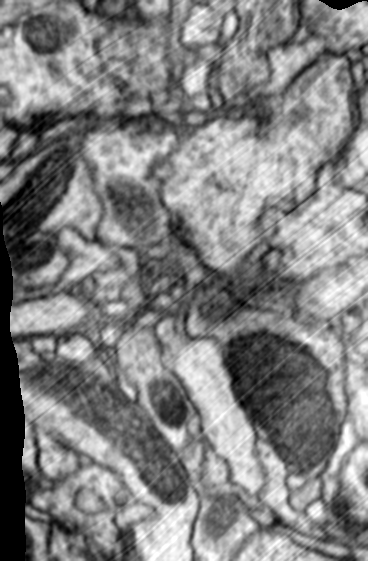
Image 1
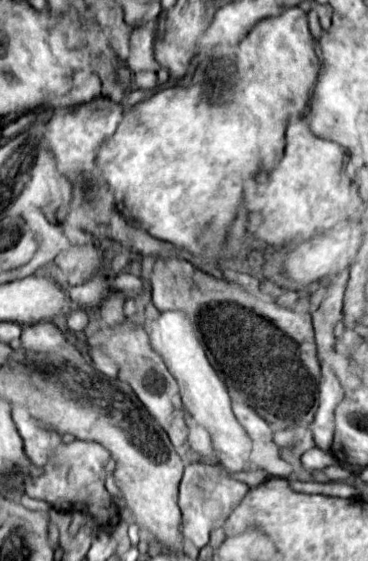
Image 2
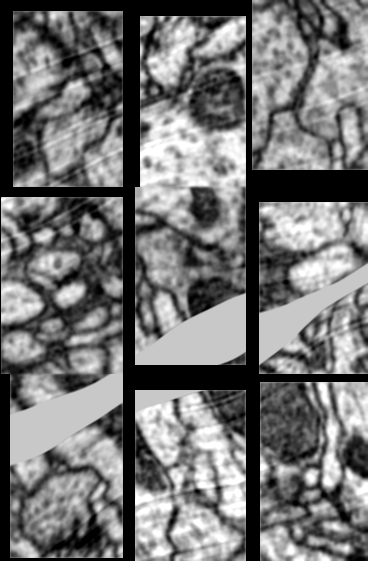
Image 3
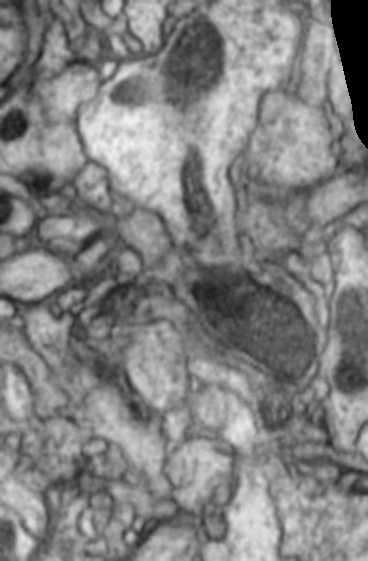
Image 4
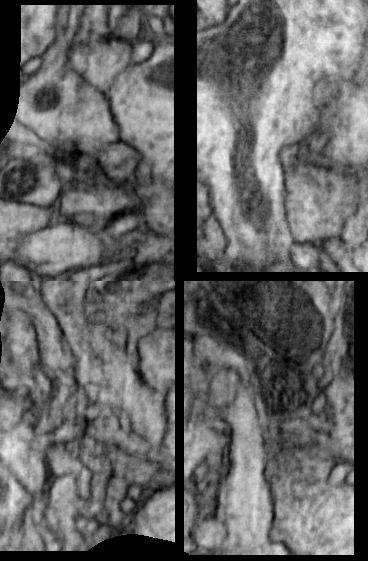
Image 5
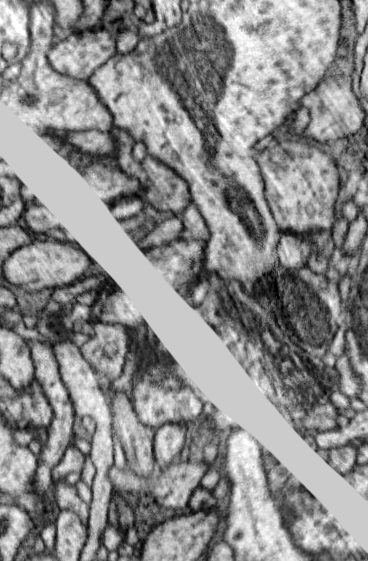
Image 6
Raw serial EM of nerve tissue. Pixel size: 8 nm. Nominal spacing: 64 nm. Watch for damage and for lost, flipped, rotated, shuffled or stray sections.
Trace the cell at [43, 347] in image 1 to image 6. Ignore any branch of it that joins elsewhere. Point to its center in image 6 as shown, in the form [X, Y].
[1, 296]

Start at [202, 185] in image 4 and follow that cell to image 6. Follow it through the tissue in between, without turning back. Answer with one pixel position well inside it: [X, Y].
[193, 102]

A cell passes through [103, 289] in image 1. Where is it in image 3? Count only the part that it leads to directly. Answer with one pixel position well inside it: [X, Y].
[62, 263]

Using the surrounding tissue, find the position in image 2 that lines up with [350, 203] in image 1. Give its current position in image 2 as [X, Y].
[324, 155]

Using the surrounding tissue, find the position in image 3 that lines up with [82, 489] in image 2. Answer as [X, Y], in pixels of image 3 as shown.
[71, 521]

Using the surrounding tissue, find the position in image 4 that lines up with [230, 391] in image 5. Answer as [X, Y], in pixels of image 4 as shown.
[229, 411]

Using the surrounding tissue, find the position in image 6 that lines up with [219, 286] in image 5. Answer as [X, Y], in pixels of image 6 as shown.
[237, 273]

